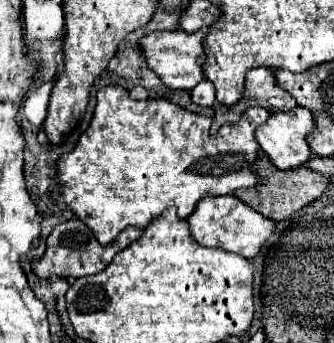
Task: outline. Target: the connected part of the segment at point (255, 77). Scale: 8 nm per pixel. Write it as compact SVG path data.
M254 69L246 73L246 93L244 99L254 99L260 107L268 111L290 111L298 103L284 91L276 81L276 71L272 69Z

